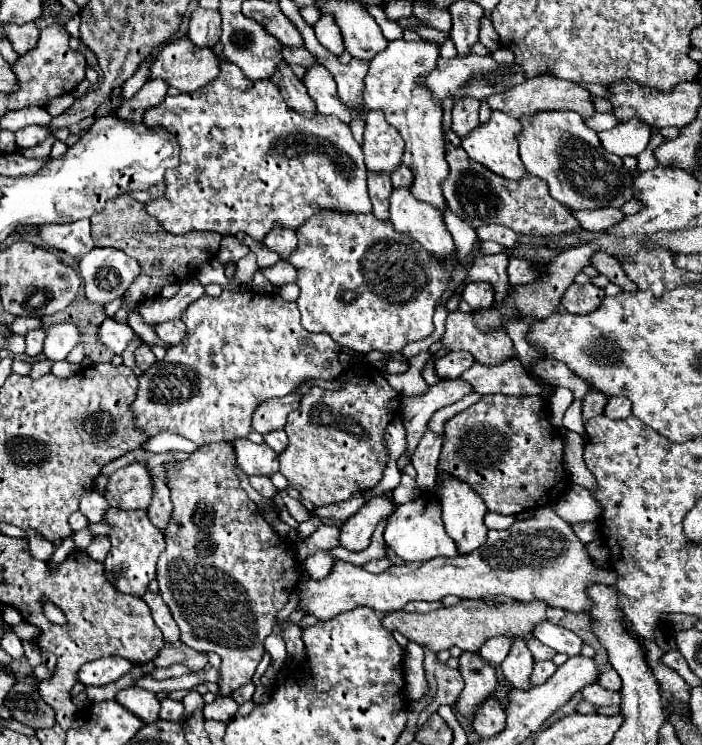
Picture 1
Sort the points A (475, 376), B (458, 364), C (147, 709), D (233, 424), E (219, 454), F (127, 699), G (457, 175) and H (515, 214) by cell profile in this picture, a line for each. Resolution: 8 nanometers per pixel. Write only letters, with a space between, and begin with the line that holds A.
A
B
C F
D
E
G H

